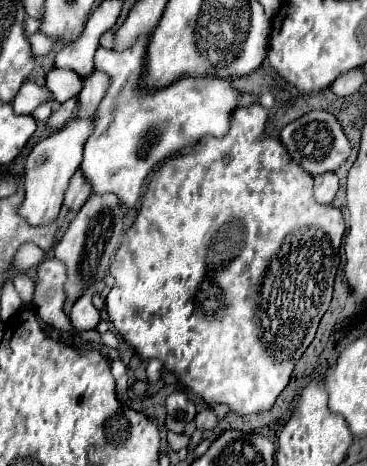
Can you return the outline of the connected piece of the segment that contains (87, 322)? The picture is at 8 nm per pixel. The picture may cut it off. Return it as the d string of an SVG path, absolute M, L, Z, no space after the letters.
M87 289L85 297L79 297L71 309L71 323L75 329L83 331L83 329L95 329L95 325L101 321L101 315L99 315L99 309L91 303L91 297L93 297L93 289Z

